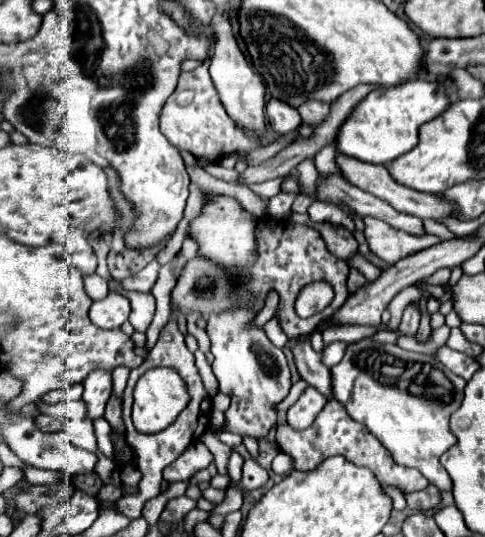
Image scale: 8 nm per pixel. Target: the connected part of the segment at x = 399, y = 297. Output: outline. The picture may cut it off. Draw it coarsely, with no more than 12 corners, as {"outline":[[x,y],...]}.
{"outline":[[415,286],[399,292],[387,306],[390,330],[398,329],[406,306],[419,302],[422,293]]}

